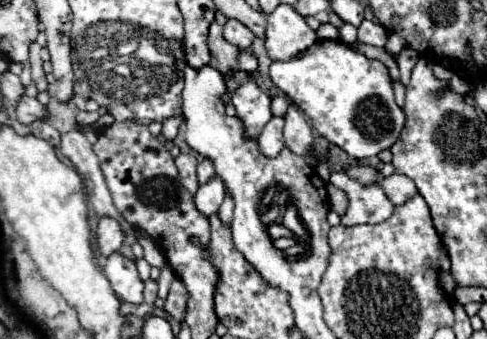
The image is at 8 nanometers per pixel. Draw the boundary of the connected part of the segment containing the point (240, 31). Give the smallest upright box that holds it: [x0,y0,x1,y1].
[223,19,253,49]

